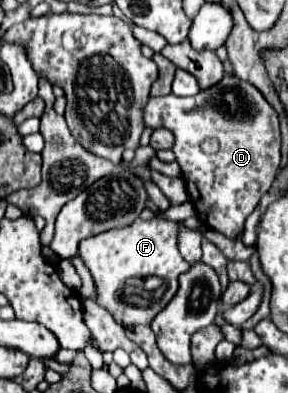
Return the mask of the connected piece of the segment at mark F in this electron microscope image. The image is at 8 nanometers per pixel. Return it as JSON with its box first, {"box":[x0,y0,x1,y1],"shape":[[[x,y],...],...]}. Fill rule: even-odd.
{"box":[78,219,190,327],"shape":[[[136,219],[132,225],[122,227],[122,229],[110,229],[104,231],[96,237],[80,241],[78,247],[78,257],[84,261],[84,265],[90,269],[94,285],[96,285],[96,303],[110,311],[114,321],[122,327],[134,327],[134,325],[150,325],[152,319],[170,303],[170,299],[178,291],[178,277],[190,269],[190,265],[184,261],[184,257],[178,251],[178,225],[174,221],[164,221],[164,219],[150,219],[142,221]],[[148,277],[160,277],[164,281],[162,287],[148,291],[144,287]]]}

